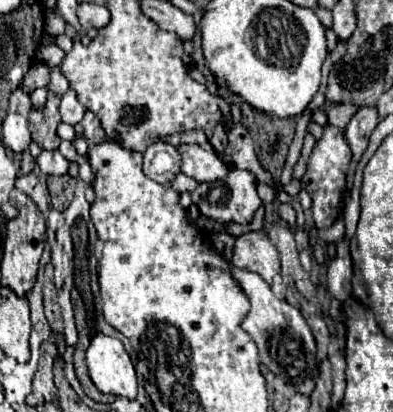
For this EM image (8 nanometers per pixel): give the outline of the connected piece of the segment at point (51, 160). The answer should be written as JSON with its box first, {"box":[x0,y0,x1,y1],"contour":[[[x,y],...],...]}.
{"box":[37,150,69,176],"contour":[[[43,150],[37,158],[37,166],[41,168],[43,174],[47,176],[63,176],[67,174],[67,168],[69,168],[69,162],[61,156],[59,150],[53,150],[53,152],[47,152]]]}

